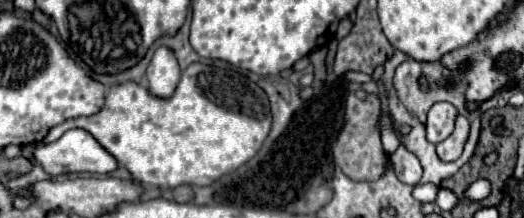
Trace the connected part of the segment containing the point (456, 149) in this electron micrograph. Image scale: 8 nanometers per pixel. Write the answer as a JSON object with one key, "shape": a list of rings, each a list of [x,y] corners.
{"shape":[[[457,116],[457,122],[455,122],[455,132],[437,144],[437,156],[443,160],[443,162],[453,162],[461,156],[463,152],[463,146],[467,142],[467,136],[469,136],[469,120],[465,116]]]}

